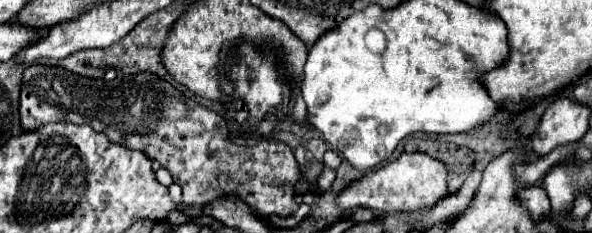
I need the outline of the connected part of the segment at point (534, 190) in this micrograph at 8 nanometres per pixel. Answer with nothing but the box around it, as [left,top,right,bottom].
[519,185,549,217]

